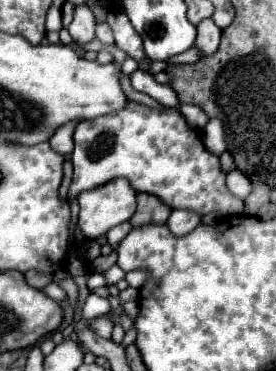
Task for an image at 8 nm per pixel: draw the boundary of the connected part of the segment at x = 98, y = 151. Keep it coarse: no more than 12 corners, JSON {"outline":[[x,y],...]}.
{"outline":[[179,109],[75,129],[69,201],[123,177],[171,209],[243,213]]}

